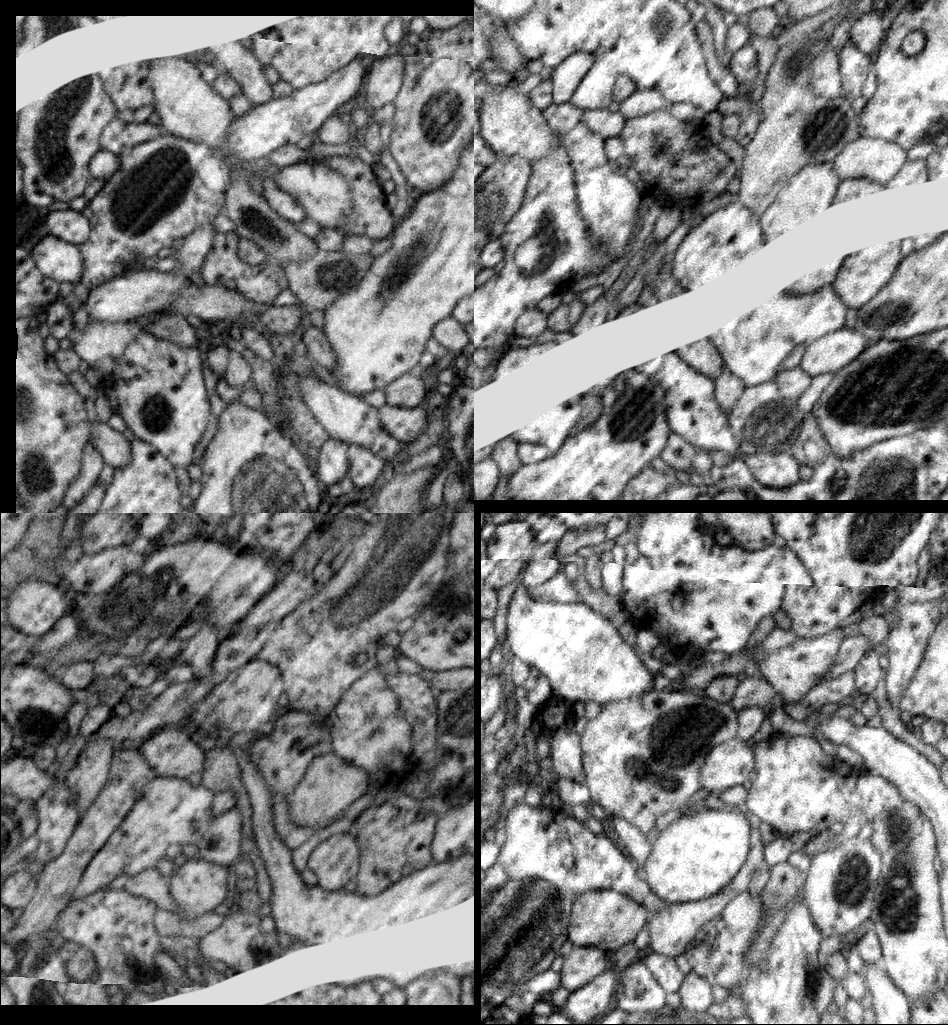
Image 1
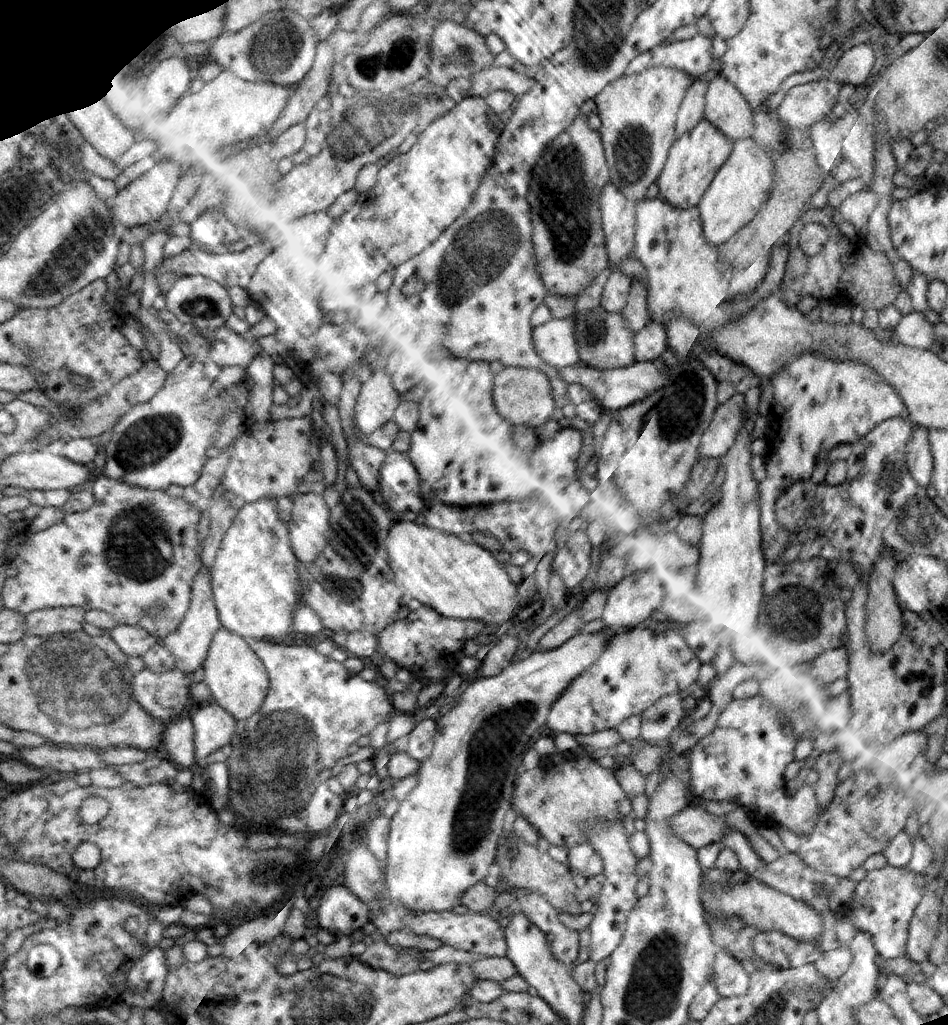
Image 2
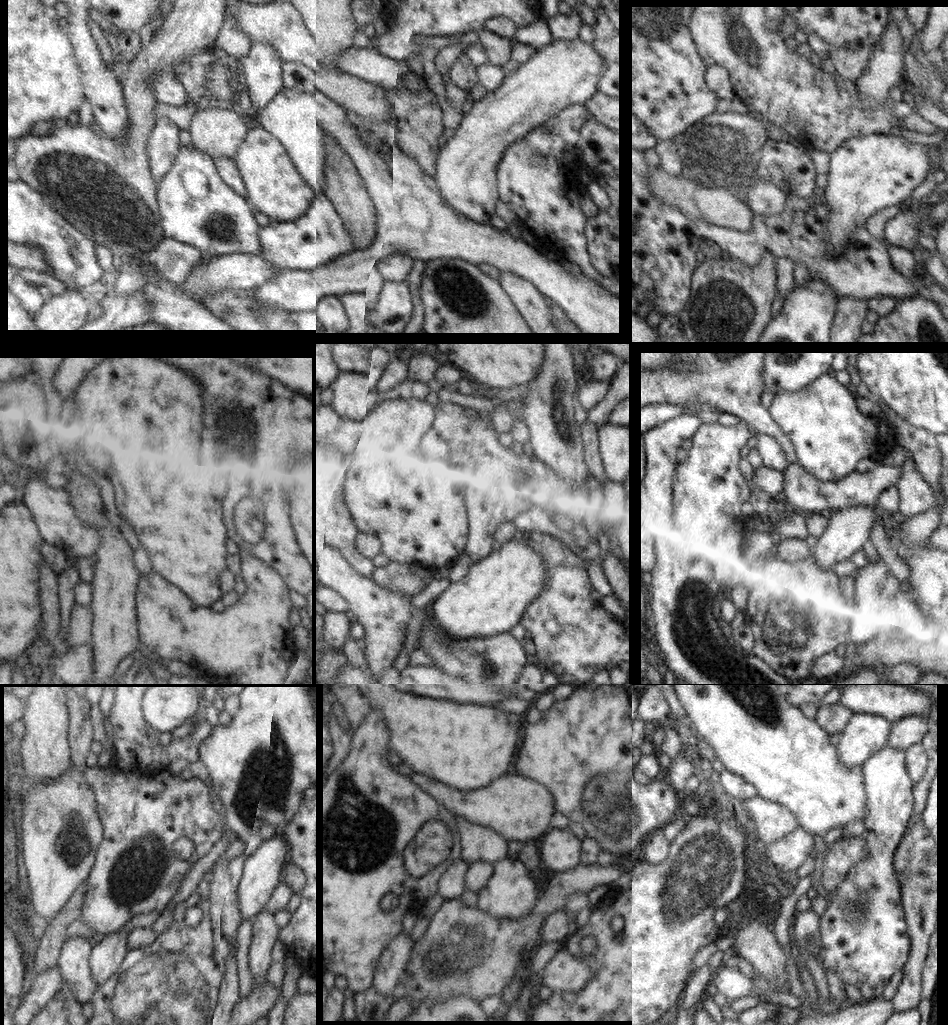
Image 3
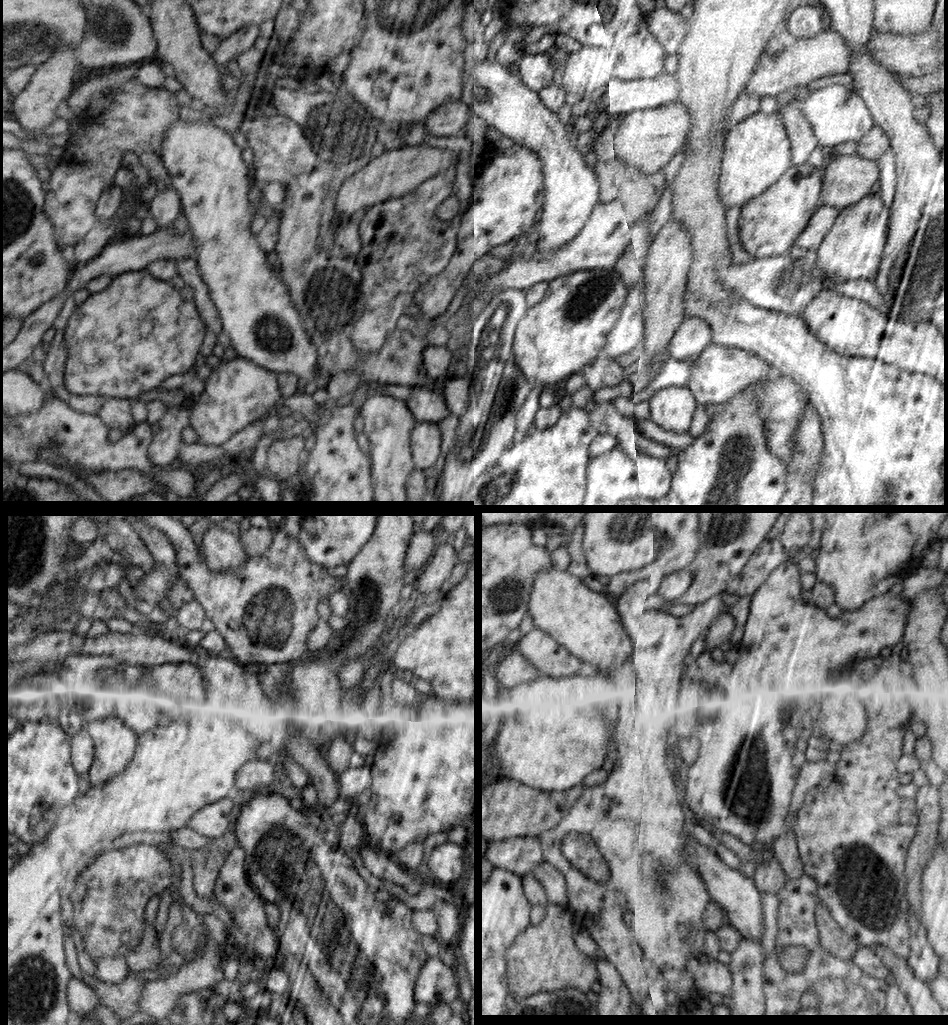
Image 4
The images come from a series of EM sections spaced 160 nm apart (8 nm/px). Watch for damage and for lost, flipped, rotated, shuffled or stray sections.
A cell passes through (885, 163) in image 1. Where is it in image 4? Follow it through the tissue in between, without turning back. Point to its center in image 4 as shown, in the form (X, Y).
(848, 179)

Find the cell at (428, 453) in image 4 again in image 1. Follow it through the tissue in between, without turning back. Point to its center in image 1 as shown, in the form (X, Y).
(510, 545)

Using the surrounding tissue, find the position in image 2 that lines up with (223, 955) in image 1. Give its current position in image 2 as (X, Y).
(801, 821)

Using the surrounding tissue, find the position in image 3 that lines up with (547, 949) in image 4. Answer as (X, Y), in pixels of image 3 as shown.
(463, 942)

